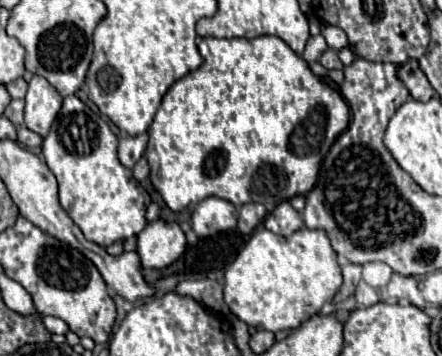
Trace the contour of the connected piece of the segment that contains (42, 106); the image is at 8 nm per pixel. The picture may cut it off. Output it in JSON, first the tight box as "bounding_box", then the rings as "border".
{"bounding_box":[24,75,62,137],"border":[[[34,75],[28,83],[28,93],[24,101],[26,101],[26,107],[24,107],[26,127],[46,137],[46,133],[50,131],[50,125],[54,123],[62,107],[60,93],[44,77]]]}

